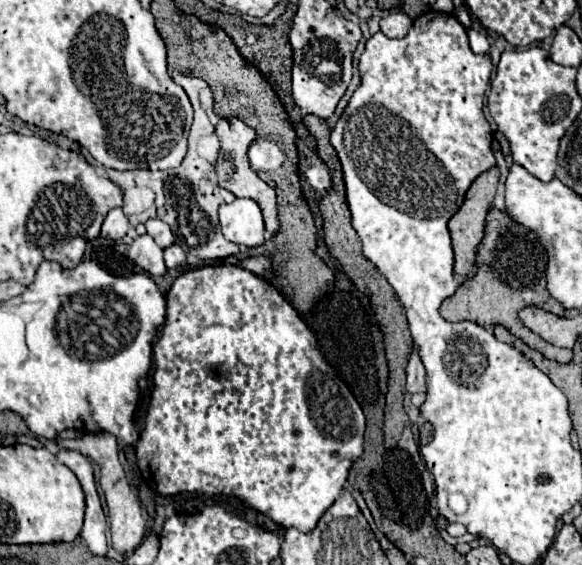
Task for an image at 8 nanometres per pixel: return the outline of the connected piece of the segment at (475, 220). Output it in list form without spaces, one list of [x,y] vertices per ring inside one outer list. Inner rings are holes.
[[[494,165],[492,169],[488,169],[486,173],[482,173],[468,189],[466,193],[466,199],[462,203],[462,207],[458,209],[458,213],[448,221],[448,229],[450,229],[450,235],[452,235],[452,245],[454,245],[454,259],[456,259],[456,265],[454,265],[454,273],[460,275],[460,277],[466,277],[474,265],[476,265],[476,249],[484,237],[484,227],[486,227],[486,213],[490,211],[492,207],[492,201],[494,201],[494,195],[496,195],[496,187],[498,187],[498,179],[500,179],[500,169]]]

